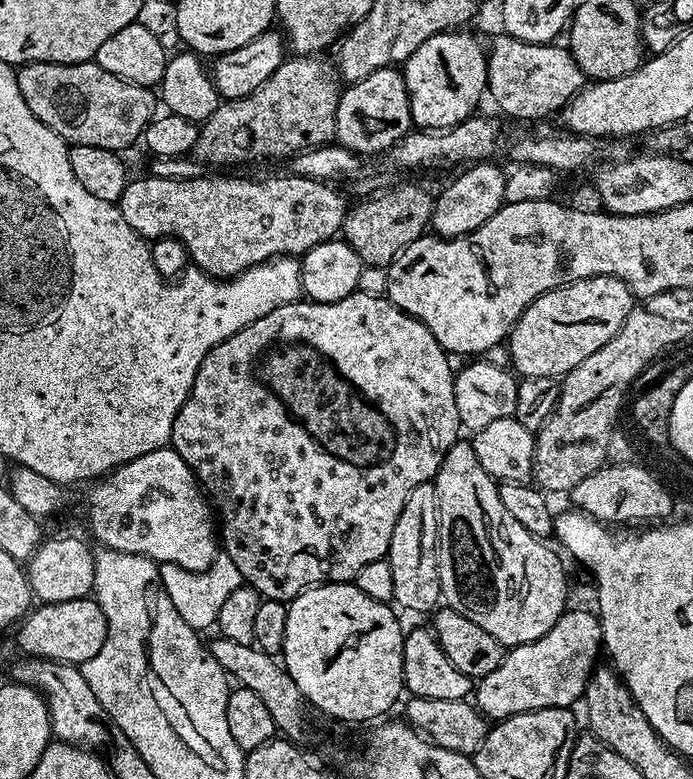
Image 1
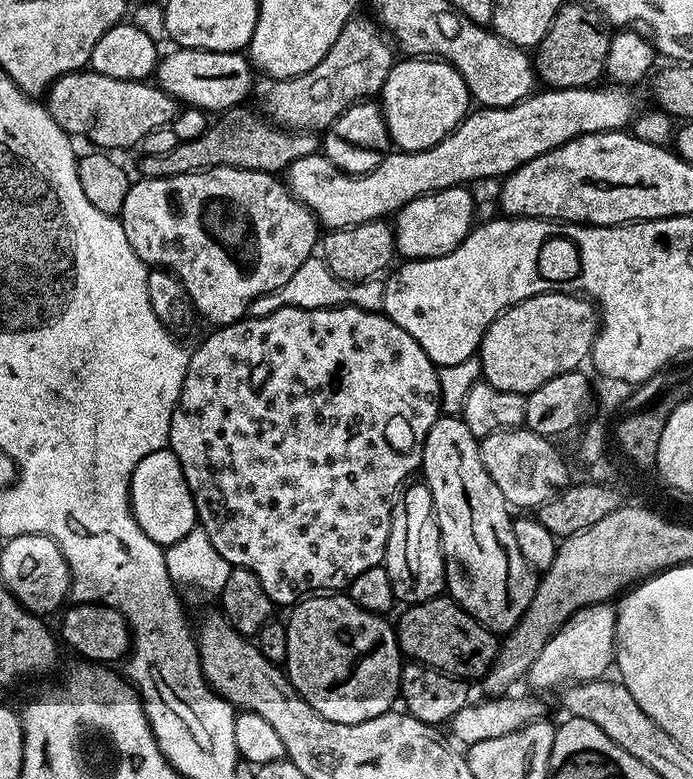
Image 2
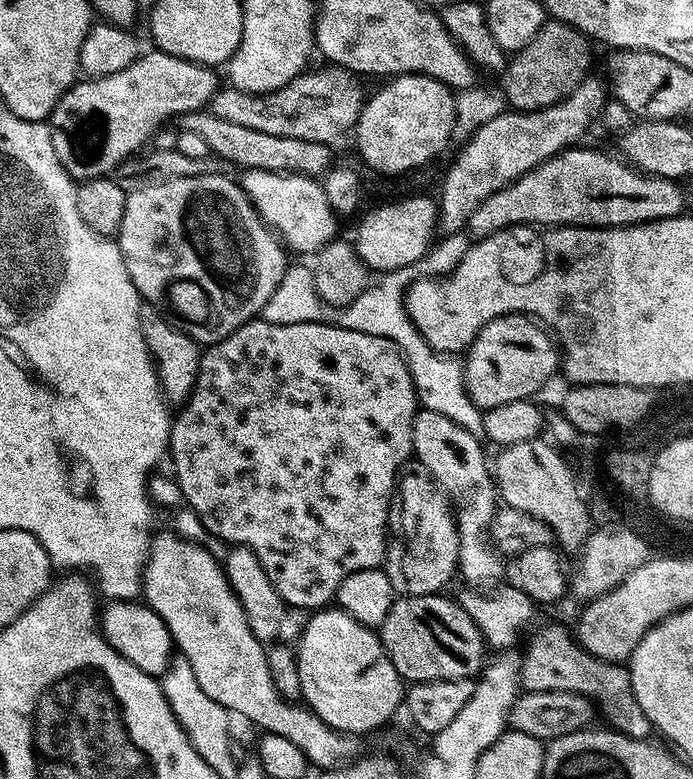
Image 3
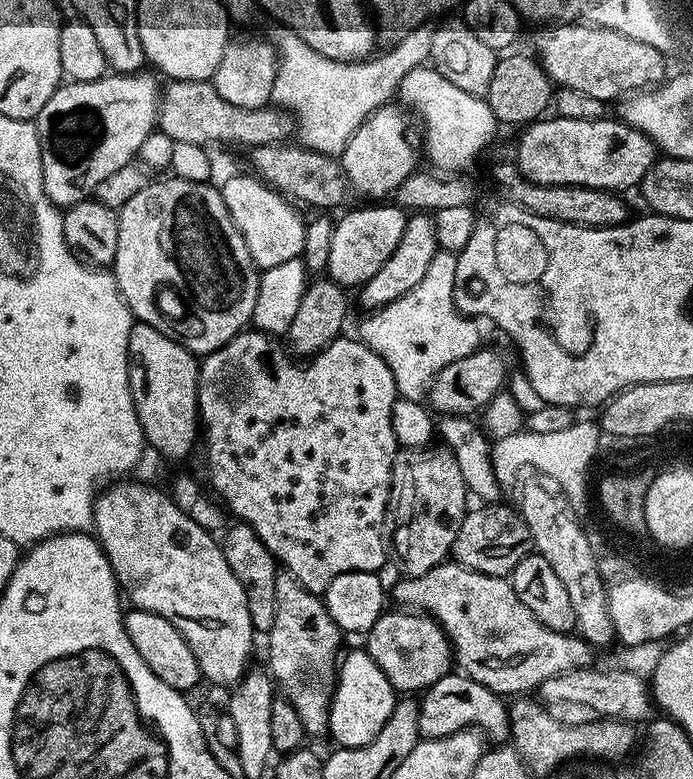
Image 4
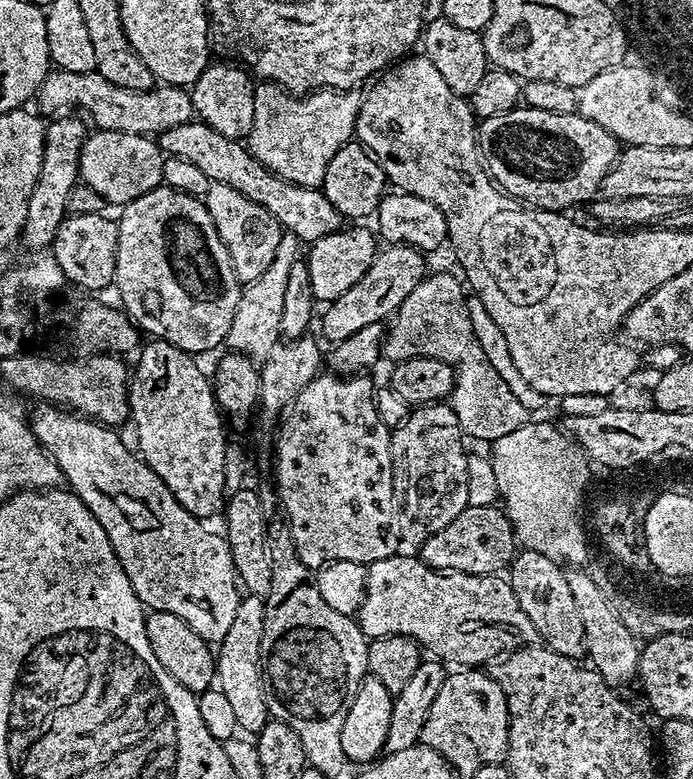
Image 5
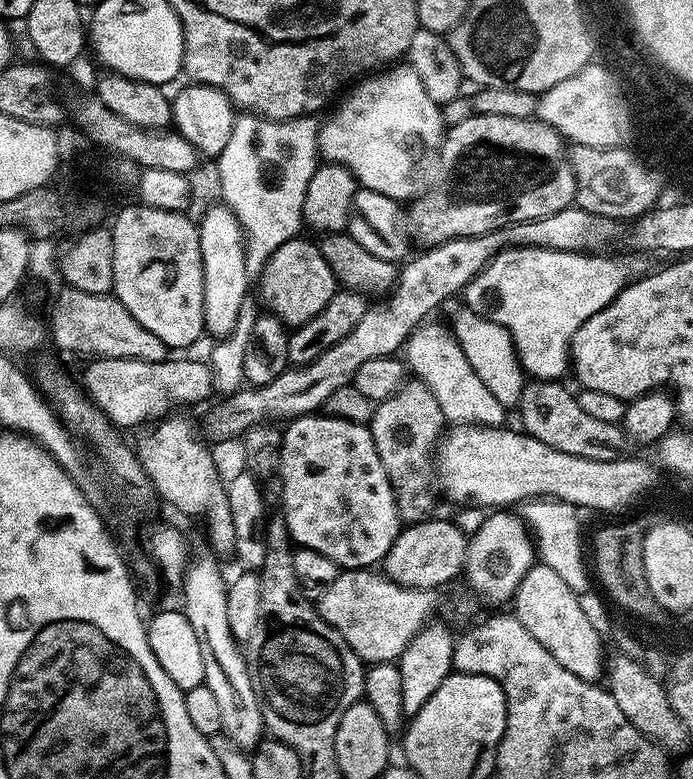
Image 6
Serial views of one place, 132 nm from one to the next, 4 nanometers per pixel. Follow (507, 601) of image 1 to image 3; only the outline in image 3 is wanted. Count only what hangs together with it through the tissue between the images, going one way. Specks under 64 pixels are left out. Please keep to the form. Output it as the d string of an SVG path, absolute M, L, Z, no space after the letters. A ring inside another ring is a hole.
M420 408L412 423L412 451L415 459L426 466L428 475L436 481L441 492L448 497L456 518L460 535L459 575L464 575L465 585L476 590L501 583L504 564L499 552L490 543L492 518L498 507L498 493L490 471L490 460L484 457L481 441L470 430L450 422L446 414L434 414L434 410Z

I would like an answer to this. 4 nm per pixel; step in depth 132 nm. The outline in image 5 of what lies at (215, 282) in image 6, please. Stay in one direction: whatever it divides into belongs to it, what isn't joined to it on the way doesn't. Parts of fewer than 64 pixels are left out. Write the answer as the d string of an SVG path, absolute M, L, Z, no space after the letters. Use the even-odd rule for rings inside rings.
M209 183L208 192L203 196L206 210L222 240L232 263L232 274L241 285L253 284L274 262L274 254L278 250L278 242L282 239L280 224L269 212L262 210L258 202L250 202L238 190L231 186Z

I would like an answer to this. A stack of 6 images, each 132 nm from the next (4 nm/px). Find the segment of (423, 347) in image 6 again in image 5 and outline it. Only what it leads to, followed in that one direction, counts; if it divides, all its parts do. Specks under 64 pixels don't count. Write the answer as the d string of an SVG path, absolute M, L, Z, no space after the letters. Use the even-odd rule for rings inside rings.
M448 272L425 275L402 302L396 315L391 317L392 329L387 329L382 352L385 357L389 356L392 362L399 362L404 360L404 338L430 340L430 353L434 352L438 360L446 361L453 368L456 380L450 403L459 420L461 432L469 439L474 438L490 444L527 423L528 412L486 360L484 350L472 330L466 299L460 298L456 308L452 305L456 300L452 292L459 288L459 282Z

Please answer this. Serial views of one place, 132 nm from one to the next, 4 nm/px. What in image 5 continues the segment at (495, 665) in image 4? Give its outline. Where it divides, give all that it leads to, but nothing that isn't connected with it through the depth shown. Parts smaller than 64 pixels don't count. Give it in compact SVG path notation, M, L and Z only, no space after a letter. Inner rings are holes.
M393 554L367 565L364 596L360 599L360 611L354 619L369 641L383 636L408 636L425 653L448 666L488 666L505 654L537 643L534 626L530 618L526 618L522 606L518 606L512 585L503 575L471 576L461 572L439 572L412 556Z

